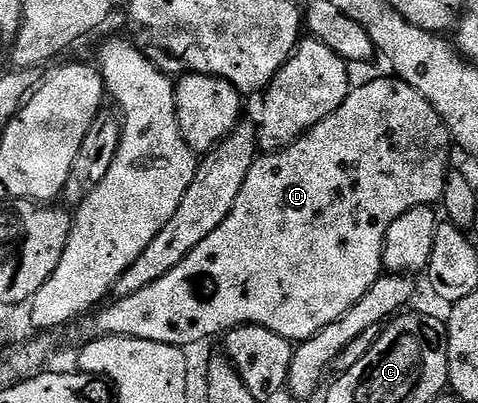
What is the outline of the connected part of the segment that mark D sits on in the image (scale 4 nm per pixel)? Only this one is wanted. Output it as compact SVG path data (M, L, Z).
M398 78L390 79L371 80L360 88L359 85L352 87L338 110L329 114L329 118L317 122L317 126L297 138L297 142L280 152L269 152L256 158L249 174L245 174L245 186L241 186L241 194L237 194L237 202L233 202L233 210L229 210L229 218L225 218L225 222L221 222L221 226L217 226L217 230L213 230L213 234L209 234L209 238L205 238L205 242L197 246L197 250L181 258L181 262L177 262L177 266L173 266L169 274L157 278L157 282L145 286L145 290L137 290L137 294L112 299L106 306L88 315L79 328L80 341L98 340L101 336L128 336L149 342L188 346L187 344L199 344L210 336L222 337L243 324L256 324L265 326L265 330L273 330L273 334L281 334L281 338L286 340L302 342L325 330L329 322L337 322L337 318L341 318L341 314L345 314L349 306L357 306L357 302L361 302L361 298L365 298L365 294L379 281L379 277L384 275L383 243L389 226L393 226L393 222L397 222L397 218L401 218L405 210L413 210L413 206L438 205L442 201L445 182L452 167L453 141L441 114L437 114L437 110L433 110L433 106L429 106L429 102L425 102L425 98L421 98L421 94L413 90L413 86Z

